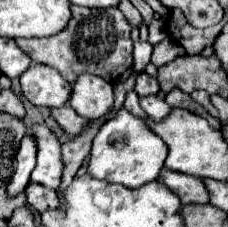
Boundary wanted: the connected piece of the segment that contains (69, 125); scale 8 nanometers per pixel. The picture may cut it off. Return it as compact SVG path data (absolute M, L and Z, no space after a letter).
M65 104L61 108L51 108L51 116L57 120L57 124L63 128L63 132L69 138L77 138L89 126L89 120L79 116L69 104Z

